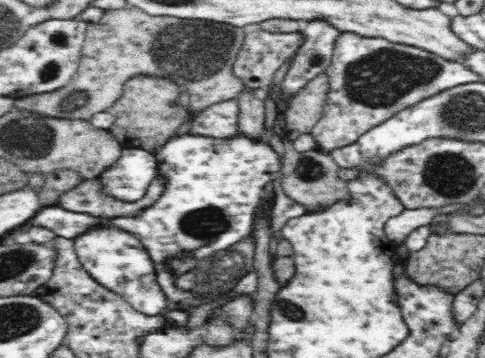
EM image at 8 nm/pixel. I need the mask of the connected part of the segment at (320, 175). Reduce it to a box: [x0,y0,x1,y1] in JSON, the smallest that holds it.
[279,134,349,215]

